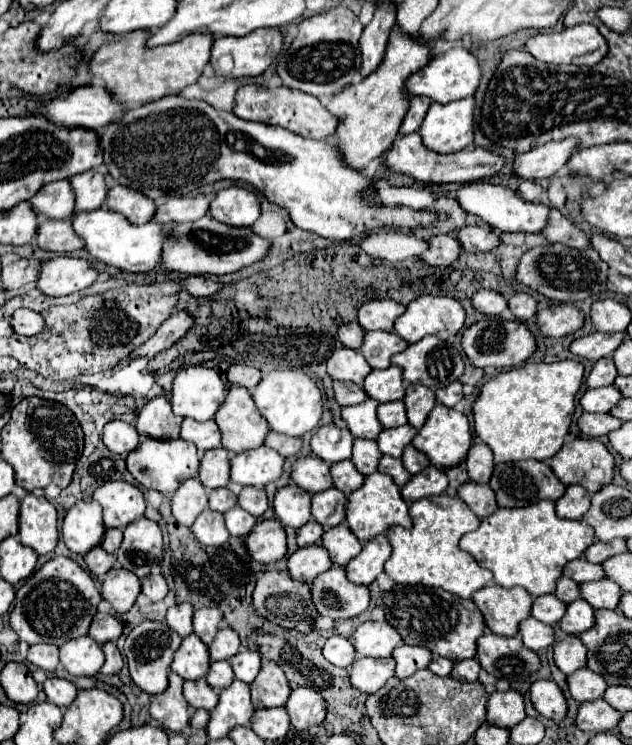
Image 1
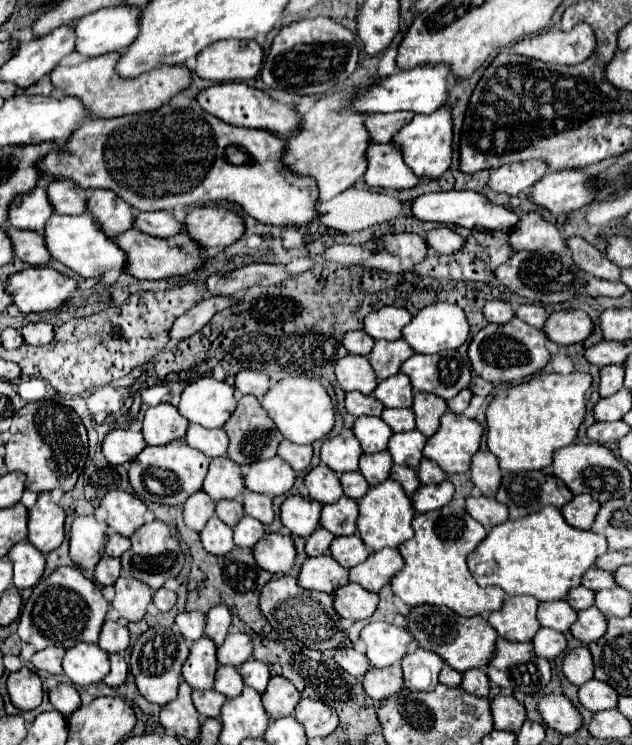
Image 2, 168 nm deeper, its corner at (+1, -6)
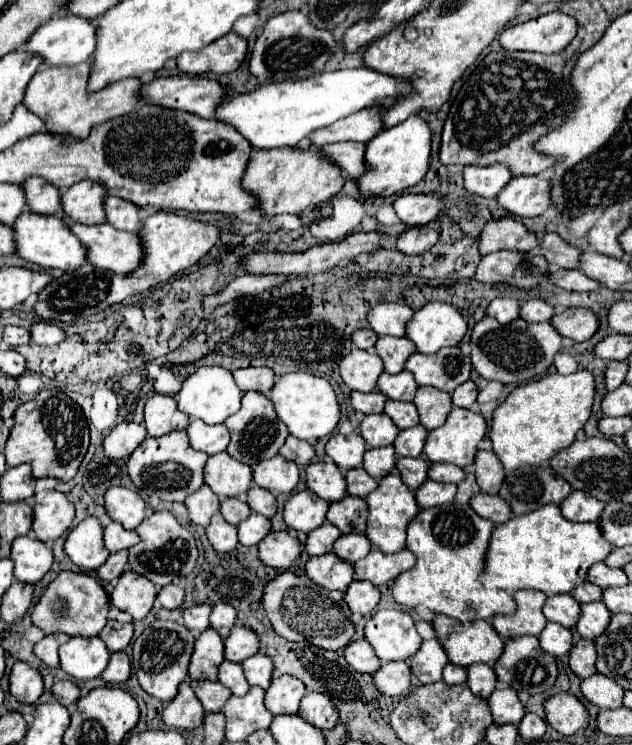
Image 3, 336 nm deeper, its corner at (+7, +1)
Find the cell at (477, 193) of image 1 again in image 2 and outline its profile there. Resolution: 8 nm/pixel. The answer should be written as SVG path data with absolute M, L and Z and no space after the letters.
M449 190L449 192L435 192L435 194L423 194L413 202L413 216L419 220L429 220L429 222L451 222L459 224L471 230L481 230L481 232L509 232L513 224L517 224L519 214L507 210L505 206L499 206L495 202L489 202L483 194L479 192L465 192L465 190Z

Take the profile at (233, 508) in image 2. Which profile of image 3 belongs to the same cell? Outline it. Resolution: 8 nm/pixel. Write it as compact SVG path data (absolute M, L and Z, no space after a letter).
M231 497L231 499L225 499L221 503L221 515L231 525L239 525L241 521L245 521L251 515L251 509L249 509L249 505L245 501L241 501L237 497Z

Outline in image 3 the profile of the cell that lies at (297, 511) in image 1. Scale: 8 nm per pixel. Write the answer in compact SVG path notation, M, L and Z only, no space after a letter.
M305 489L305 491L299 491L293 497L289 497L289 501L285 503L283 519L285 519L287 527L291 527L295 531L311 533L313 529L317 529L319 525L325 523L327 509L329 509L327 501L317 497L313 491Z

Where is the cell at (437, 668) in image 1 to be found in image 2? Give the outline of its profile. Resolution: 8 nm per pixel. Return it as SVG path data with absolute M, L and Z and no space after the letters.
M447 664L441 668L441 672L439 672L439 682L441 684L447 684L447 686L459 686L461 684L461 672L457 672L457 670L453 670L453 668L449 668Z

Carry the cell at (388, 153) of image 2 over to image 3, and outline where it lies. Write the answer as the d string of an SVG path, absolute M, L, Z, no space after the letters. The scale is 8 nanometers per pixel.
M343 141L343 143L331 143L323 145L319 149L333 165L337 165L341 171L345 171L351 177L359 177L367 171L365 165L365 143L355 141Z

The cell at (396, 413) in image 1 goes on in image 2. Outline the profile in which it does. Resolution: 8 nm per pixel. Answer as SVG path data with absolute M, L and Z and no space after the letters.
M385 408L381 418L389 424L389 428L393 432L407 432L415 428L415 416L413 410L393 410L393 408Z

